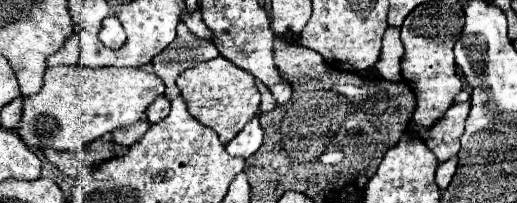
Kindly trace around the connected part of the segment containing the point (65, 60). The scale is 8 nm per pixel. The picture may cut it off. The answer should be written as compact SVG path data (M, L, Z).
M70 36L68 42L64 44L64 48L60 52L56 52L54 56L50 56L46 60L46 66L70 66L70 64L78 64L78 56L80 48L78 48L78 36Z

